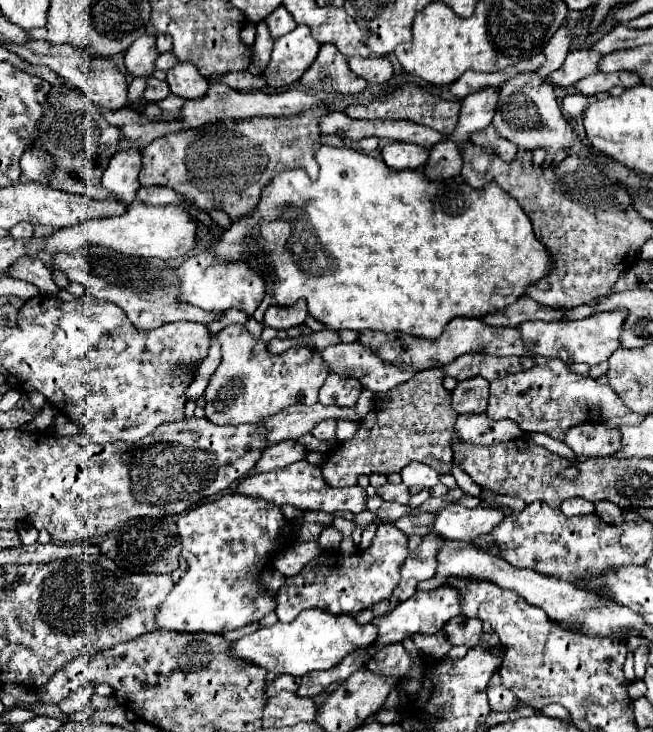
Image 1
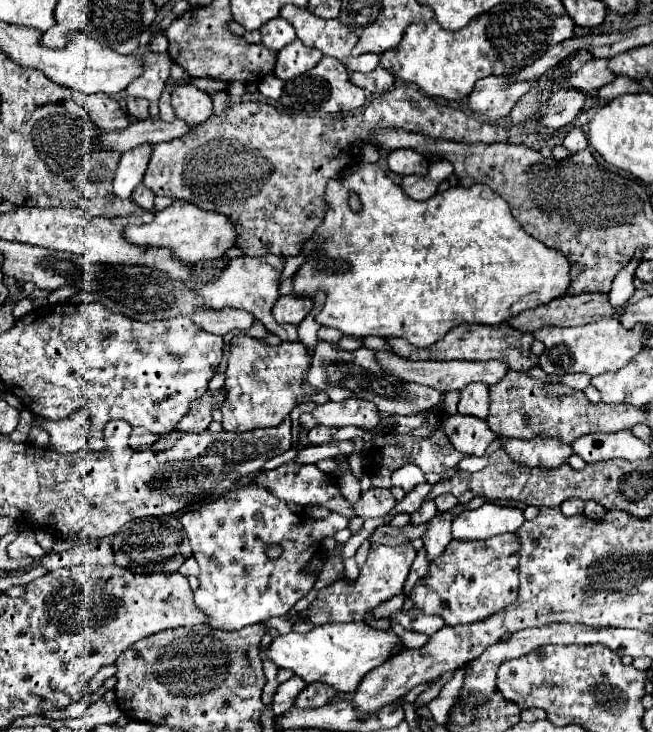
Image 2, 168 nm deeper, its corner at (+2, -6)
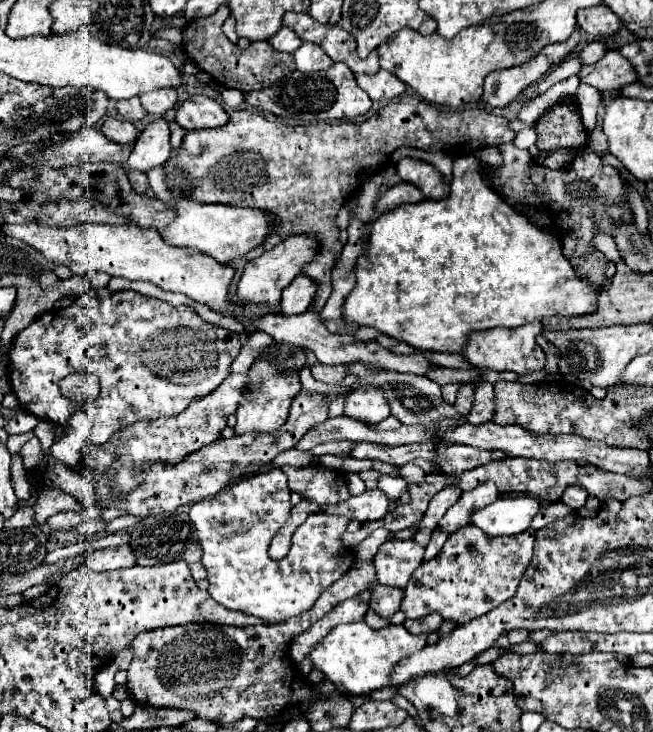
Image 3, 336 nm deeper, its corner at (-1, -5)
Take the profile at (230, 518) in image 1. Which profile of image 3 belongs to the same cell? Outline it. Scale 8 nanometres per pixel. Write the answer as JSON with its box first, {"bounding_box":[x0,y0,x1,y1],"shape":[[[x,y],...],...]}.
{"bounding_box":[190,468,354,624],"shape":[[[272,468],[268,472],[244,478],[230,488],[224,488],[218,492],[218,496],[212,496],[210,500],[200,500],[190,508],[190,518],[198,530],[200,544],[204,550],[202,564],[208,572],[210,582],[210,596],[226,606],[228,610],[238,610],[250,616],[256,616],[260,620],[266,620],[270,624],[288,620],[292,616],[298,616],[314,606],[318,596],[336,580],[344,576],[346,570],[354,564],[354,550],[346,548],[342,544],[342,534],[346,532],[348,518],[346,516],[324,516],[324,514],[312,514],[306,520],[306,526],[300,526],[294,532],[292,548],[282,560],[272,560],[268,556],[270,540],[280,530],[280,526],[286,522],[290,514],[290,490],[286,474],[280,468]]]}

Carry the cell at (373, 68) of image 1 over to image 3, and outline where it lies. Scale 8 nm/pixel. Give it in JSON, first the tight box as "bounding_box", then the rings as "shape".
{"bounding_box":[356,70,406,102],"shape":[[[378,70],[372,76],[362,74],[356,80],[358,80],[358,86],[374,102],[378,102],[378,100],[392,100],[392,98],[404,94],[404,90],[406,90],[406,84],[402,84],[402,80],[398,80],[394,74],[390,74],[386,70]]]}

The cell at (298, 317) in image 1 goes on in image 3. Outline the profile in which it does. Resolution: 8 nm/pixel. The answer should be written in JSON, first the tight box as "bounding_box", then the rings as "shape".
{"bounding_box":[282,274,316,316],"shape":[[[306,274],[296,276],[290,286],[286,286],[282,290],[282,314],[284,316],[294,316],[294,314],[302,314],[310,308],[312,300],[316,294],[316,282],[310,280]]]}

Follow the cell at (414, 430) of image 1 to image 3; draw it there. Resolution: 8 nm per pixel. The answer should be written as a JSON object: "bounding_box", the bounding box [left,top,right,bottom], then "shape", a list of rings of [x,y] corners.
{"bounding_box":[438,444,506,474],"shape":[[[438,444],[438,464],[446,474],[462,474],[470,468],[478,468],[492,460],[502,460],[506,454],[502,450],[480,450],[462,444]]]}

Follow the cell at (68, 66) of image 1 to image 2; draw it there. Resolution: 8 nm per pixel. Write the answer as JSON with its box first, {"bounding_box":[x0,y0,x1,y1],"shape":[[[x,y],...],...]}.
{"bounding_box":[77,93,131,131],"shape":[[[93,93],[93,95],[81,95],[77,97],[87,109],[91,121],[103,129],[103,131],[113,131],[113,129],[125,129],[131,121],[121,107],[121,103],[115,97],[107,97],[107,93]]]}

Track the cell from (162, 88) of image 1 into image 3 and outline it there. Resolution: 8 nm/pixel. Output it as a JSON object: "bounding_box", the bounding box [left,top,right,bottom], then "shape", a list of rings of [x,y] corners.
{"bounding_box":[116,96,146,122],"shape":[[[134,96],[130,100],[116,102],[116,114],[124,120],[130,120],[130,122],[140,122],[140,120],[146,118],[146,110],[142,108],[138,96]]]}

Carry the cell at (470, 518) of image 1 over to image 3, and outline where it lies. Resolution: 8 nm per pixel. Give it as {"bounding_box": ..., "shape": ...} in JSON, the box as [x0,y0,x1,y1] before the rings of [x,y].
{"bounding_box":[472,496,542,536],"shape":[[[532,496],[498,498],[494,504],[472,514],[472,524],[482,528],[488,536],[520,534],[530,528],[532,518],[542,510],[542,502]]]}

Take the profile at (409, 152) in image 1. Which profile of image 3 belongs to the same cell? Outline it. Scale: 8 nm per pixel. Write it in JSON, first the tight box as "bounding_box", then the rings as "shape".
{"bounding_box":[396,158,450,200],"shape":[[[402,158],[396,164],[396,170],[404,182],[410,182],[416,188],[420,188],[420,192],[428,200],[444,200],[450,194],[450,184],[442,180],[442,174],[428,162],[414,160],[414,158]]]}

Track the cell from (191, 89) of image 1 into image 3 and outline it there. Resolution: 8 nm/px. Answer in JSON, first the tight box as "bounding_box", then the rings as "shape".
{"bounding_box":[176,96,230,132],"shape":[[[194,96],[176,110],[176,122],[190,132],[202,128],[218,128],[228,124],[228,120],[230,118],[224,112],[222,104],[206,96]]]}

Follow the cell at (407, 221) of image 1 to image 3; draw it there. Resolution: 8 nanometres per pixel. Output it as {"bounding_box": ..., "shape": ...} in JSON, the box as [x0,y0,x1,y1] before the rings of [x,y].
{"bounding_box":[344,156,602,354],"shape":[[[460,156],[454,160],[454,164],[456,164],[456,178],[452,180],[452,194],[446,200],[438,200],[438,202],[436,200],[422,200],[418,204],[404,204],[404,206],[396,208],[394,212],[382,214],[376,220],[376,224],[372,224],[368,248],[364,250],[364,254],[358,258],[358,264],[356,264],[356,276],[358,276],[356,288],[350,292],[348,300],[344,302],[344,320],[376,328],[382,334],[388,334],[388,336],[396,338],[398,342],[404,340],[406,344],[410,344],[418,350],[460,354],[468,342],[468,336],[472,332],[478,332],[478,330],[490,330],[490,328],[498,328],[498,326],[516,328],[516,326],[522,326],[526,322],[542,320],[546,316],[570,318],[570,316],[586,316],[590,312],[596,312],[598,310],[598,296],[600,296],[602,288],[596,284],[588,284],[588,280],[584,282],[582,278],[578,278],[574,266],[562,254],[562,240],[558,240],[558,236],[552,236],[552,232],[538,228],[538,224],[530,222],[526,216],[522,216],[512,206],[508,206],[494,190],[490,190],[482,182],[482,176],[478,172],[480,164],[474,156]]]}

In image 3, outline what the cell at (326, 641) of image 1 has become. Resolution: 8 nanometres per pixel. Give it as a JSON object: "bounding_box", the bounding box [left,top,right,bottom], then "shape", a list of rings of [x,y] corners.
{"bounding_box":[308,622,428,696],"shape":[[[366,622],[356,624],[340,624],[336,626],[310,654],[308,658],[314,662],[314,668],[322,670],[332,684],[344,684],[344,688],[352,696],[366,696],[372,690],[388,688],[390,674],[394,666],[418,652],[426,646],[428,634],[414,636],[404,626],[386,626],[380,630],[372,630]]]}

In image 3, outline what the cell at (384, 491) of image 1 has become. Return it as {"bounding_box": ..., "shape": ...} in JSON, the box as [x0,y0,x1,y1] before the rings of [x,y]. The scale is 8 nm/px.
{"bounding_box":[320,490,392,522],"shape":[[[366,490],[360,496],[352,496],[342,504],[330,504],[330,506],[320,506],[324,514],[342,514],[348,516],[350,520],[360,520],[360,522],[372,522],[372,520],[382,520],[386,512],[390,510],[392,502],[386,498],[382,490]]]}

